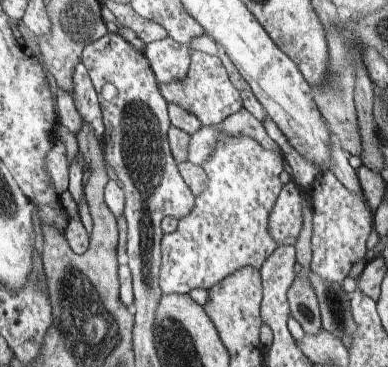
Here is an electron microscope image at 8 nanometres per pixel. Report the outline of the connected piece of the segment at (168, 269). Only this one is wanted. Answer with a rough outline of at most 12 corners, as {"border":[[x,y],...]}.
{"border":[[222,135],[193,210],[161,242],[166,295],[209,290],[277,248],[287,169]]}

